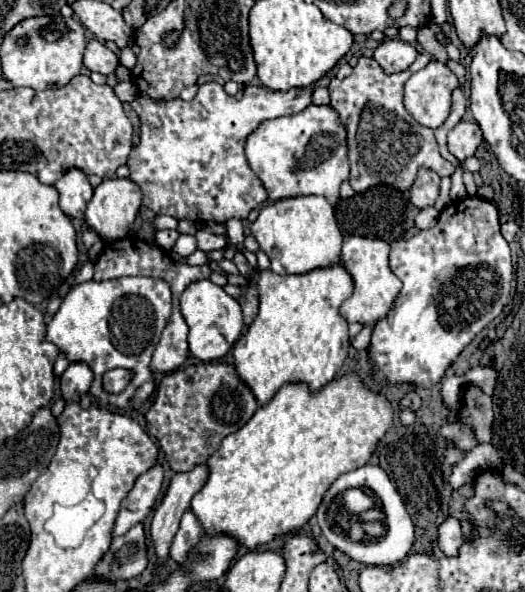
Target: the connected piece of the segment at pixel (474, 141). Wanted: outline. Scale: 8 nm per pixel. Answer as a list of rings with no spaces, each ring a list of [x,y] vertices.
[[[459,121],[449,137],[447,137],[447,147],[449,151],[459,159],[459,161],[465,161],[467,157],[473,157],[475,149],[481,145],[483,141],[483,135],[479,131],[479,125],[477,123],[471,123],[471,121]]]

